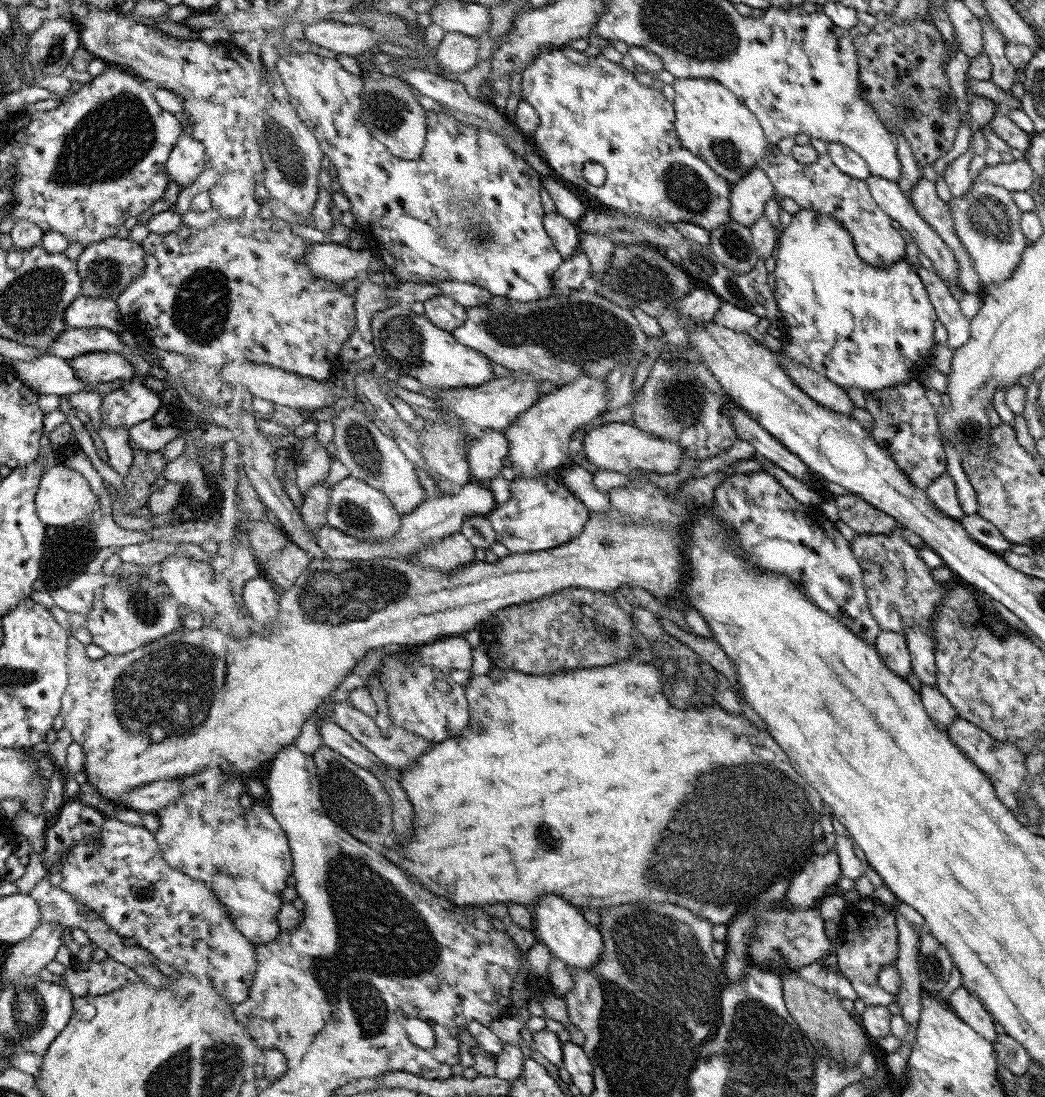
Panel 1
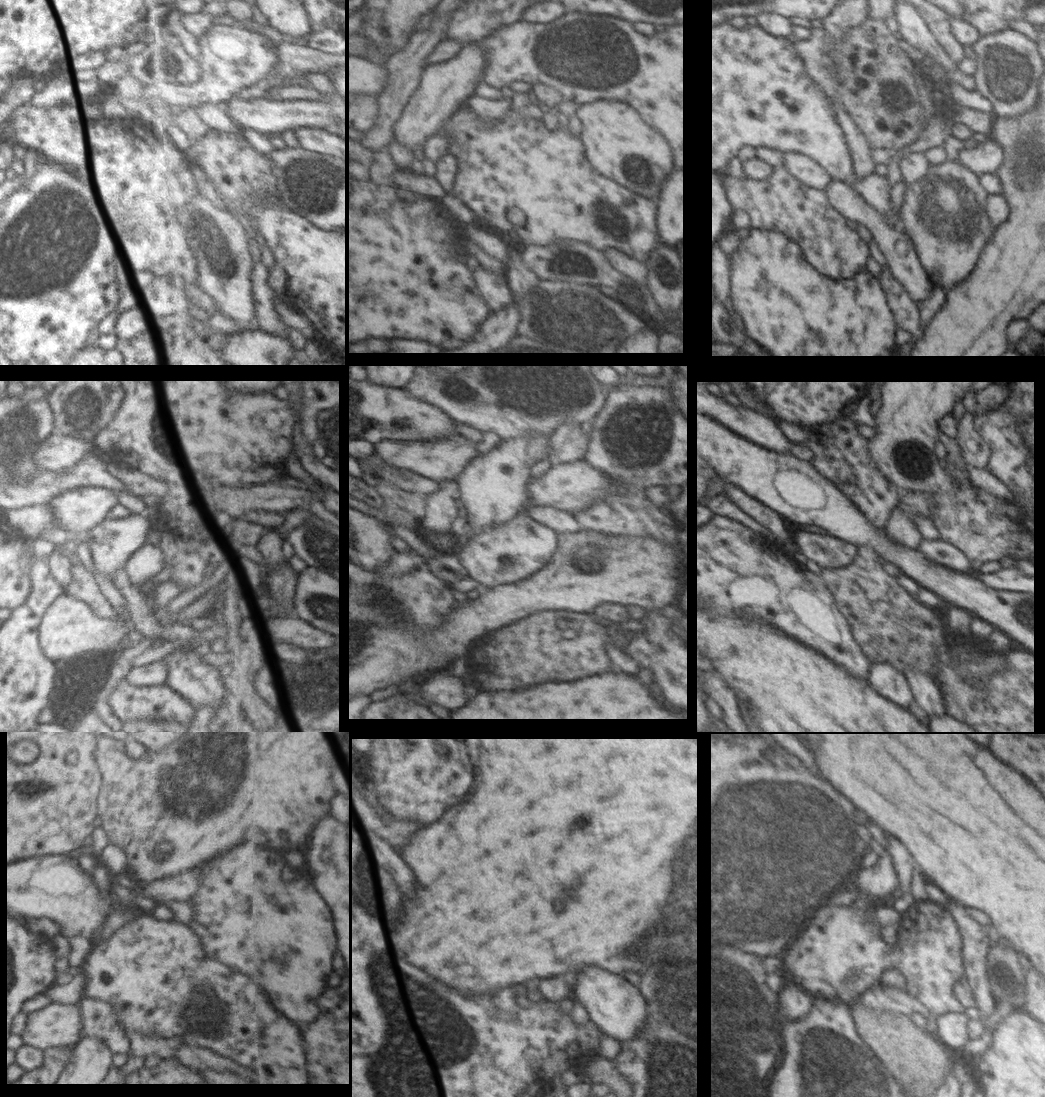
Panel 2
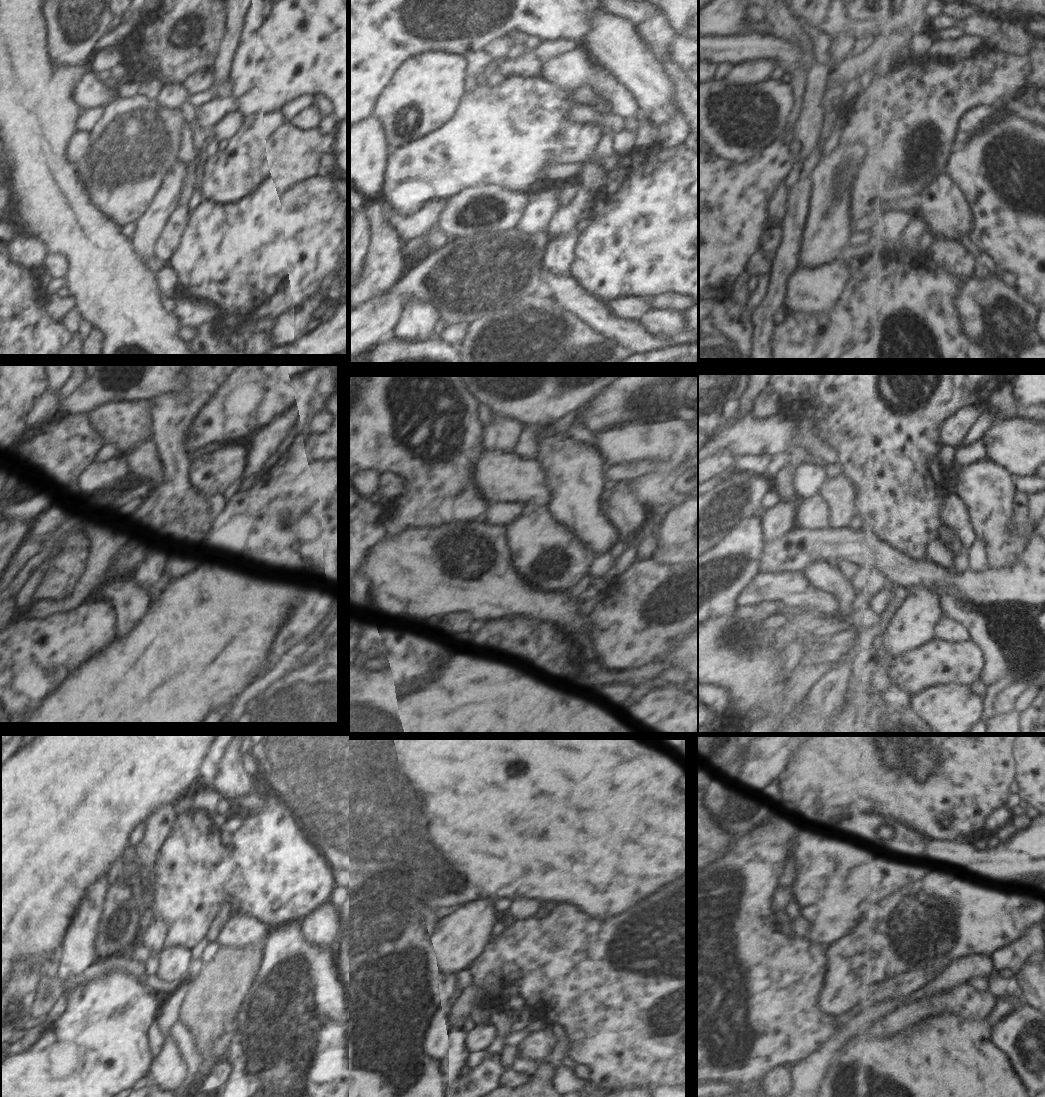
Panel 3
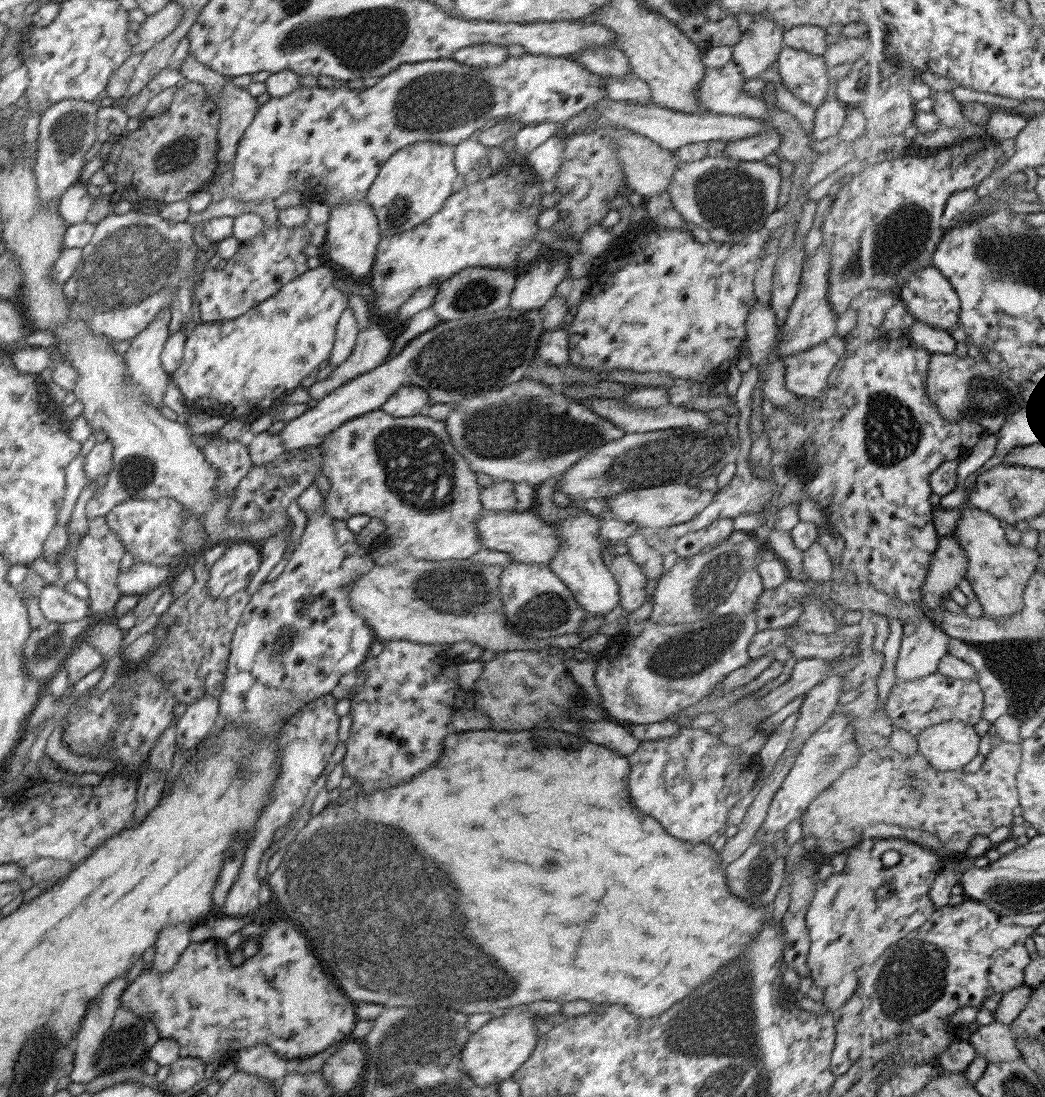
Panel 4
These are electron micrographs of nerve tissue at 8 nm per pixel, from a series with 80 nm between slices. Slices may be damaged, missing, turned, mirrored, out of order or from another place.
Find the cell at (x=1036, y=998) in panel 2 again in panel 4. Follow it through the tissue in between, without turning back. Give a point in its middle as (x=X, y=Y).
(x=96, y=1023)

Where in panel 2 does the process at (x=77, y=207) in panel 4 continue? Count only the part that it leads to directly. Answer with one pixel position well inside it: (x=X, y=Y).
(x=985, y=158)

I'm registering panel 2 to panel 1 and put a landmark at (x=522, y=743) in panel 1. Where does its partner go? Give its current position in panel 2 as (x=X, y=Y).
(x=530, y=792)

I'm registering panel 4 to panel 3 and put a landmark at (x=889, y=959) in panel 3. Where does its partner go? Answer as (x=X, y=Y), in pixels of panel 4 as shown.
(x=883, y=1016)

